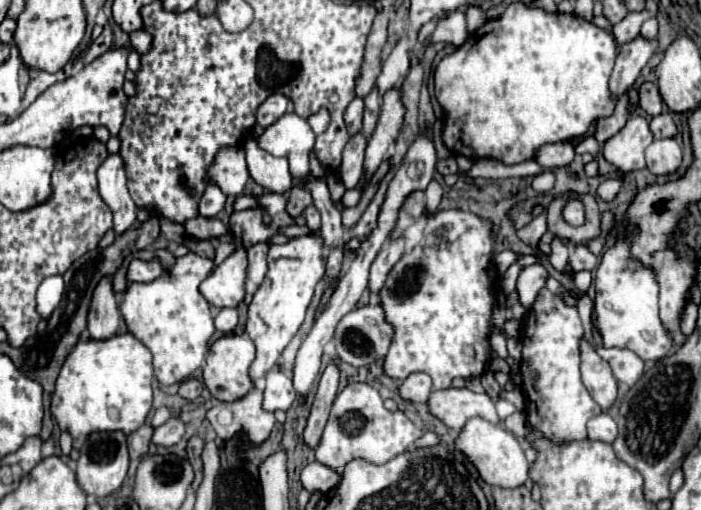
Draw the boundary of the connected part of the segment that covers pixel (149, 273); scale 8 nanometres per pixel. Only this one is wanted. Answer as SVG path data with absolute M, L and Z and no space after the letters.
M132 259L128 265L128 283L144 283L144 281L154 281L156 277L160 277L164 273L162 265L158 261L140 261L140 259Z

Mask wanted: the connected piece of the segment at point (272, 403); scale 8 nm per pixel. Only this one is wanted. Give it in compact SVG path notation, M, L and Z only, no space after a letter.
M280 369L266 375L266 389L264 389L264 411L288 411L292 401L296 397L296 391L292 387L292 377Z

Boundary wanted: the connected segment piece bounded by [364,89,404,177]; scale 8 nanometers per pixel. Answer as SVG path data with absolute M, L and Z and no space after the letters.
M392 89L384 95L382 101L382 115L380 121L376 125L374 135L368 141L368 149L366 149L366 163L364 169L368 173L368 177L372 177L372 173L378 169L378 165L382 163L382 157L388 149L390 143L394 143L398 131L400 131L400 123L404 119L404 105L400 103L400 91Z

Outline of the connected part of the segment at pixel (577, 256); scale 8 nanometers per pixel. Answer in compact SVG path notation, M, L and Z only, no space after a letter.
M574 245L568 263L570 263L570 267L572 267L574 271L582 271L582 269L592 271L592 269L596 267L596 257L588 251L586 245Z

